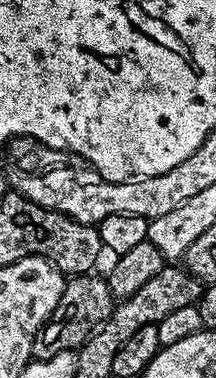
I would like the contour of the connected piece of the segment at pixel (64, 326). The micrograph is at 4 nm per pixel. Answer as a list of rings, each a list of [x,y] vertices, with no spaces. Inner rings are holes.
[[[96,273],[69,278],[64,284],[62,297],[58,297],[58,305],[54,305],[54,313],[32,338],[33,360],[49,359],[63,351],[75,352],[100,324],[107,321],[113,306],[114,300],[107,278],[100,276],[99,279]]]

